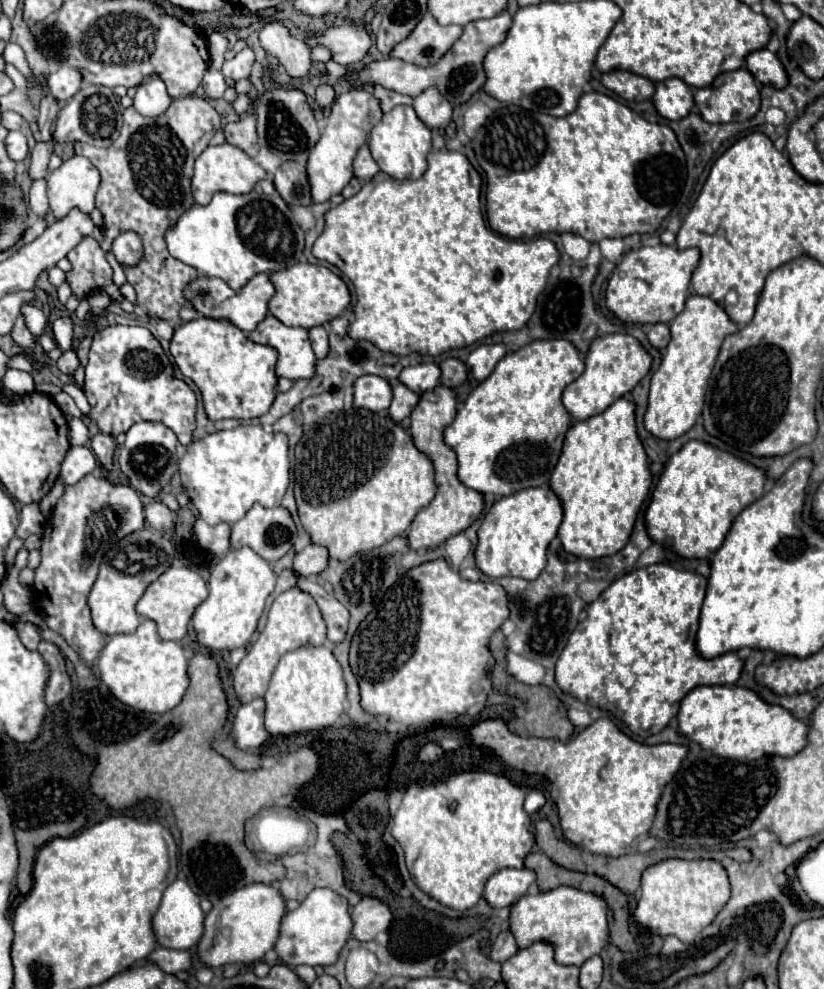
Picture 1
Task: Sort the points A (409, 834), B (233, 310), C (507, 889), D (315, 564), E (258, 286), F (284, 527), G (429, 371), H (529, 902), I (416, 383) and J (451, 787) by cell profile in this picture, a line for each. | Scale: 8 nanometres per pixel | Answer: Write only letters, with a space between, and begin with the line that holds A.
A J
B E
C
D
F
G I
H

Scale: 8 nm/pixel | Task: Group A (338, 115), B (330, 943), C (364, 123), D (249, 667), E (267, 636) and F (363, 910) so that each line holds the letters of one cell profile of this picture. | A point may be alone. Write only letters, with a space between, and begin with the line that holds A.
A C
B
D E
F

